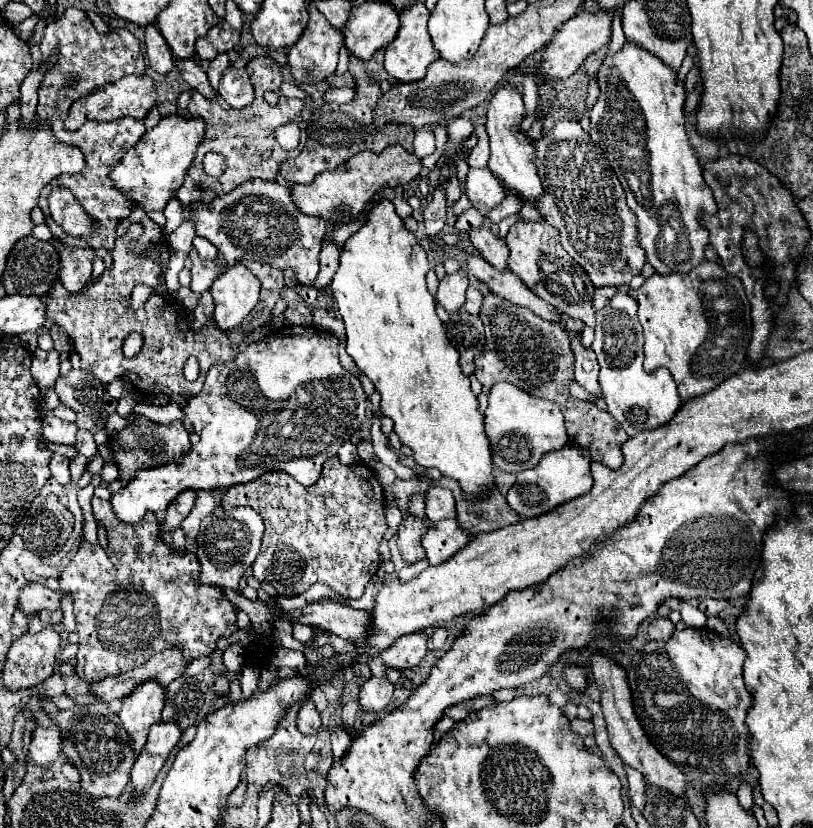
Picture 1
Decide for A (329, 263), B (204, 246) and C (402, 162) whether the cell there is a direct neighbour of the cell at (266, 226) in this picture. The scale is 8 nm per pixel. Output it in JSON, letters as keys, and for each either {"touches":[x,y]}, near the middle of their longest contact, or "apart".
{"A":{"touches":[319,263]},"B":{"touches":[210,243]},"C":{"touches":[301,211]}}

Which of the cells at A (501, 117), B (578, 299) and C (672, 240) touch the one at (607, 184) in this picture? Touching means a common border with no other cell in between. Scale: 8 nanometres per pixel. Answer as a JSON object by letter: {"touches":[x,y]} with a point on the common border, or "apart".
{"A":{"touches":[536,171]},"B":{"touches":[570,255]},"C":{"touches":[623,193]}}

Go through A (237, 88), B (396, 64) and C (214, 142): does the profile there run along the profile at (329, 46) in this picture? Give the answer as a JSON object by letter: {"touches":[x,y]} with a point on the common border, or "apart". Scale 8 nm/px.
{"A":"apart","B":"apart","C":{"touches":[291,74]}}

